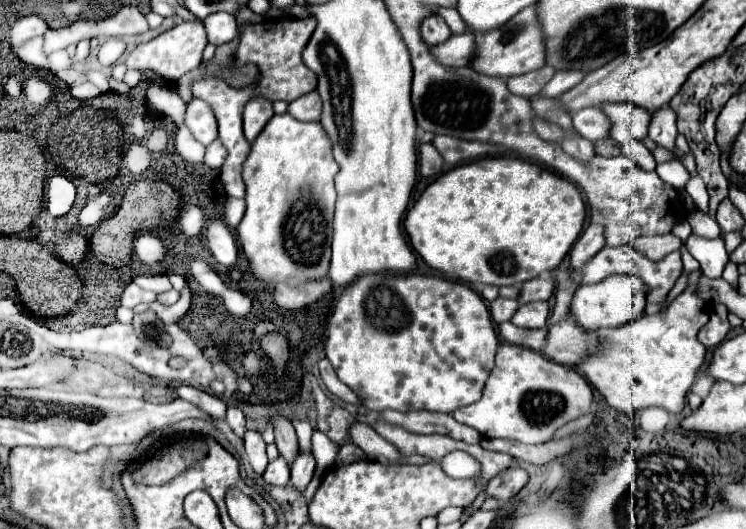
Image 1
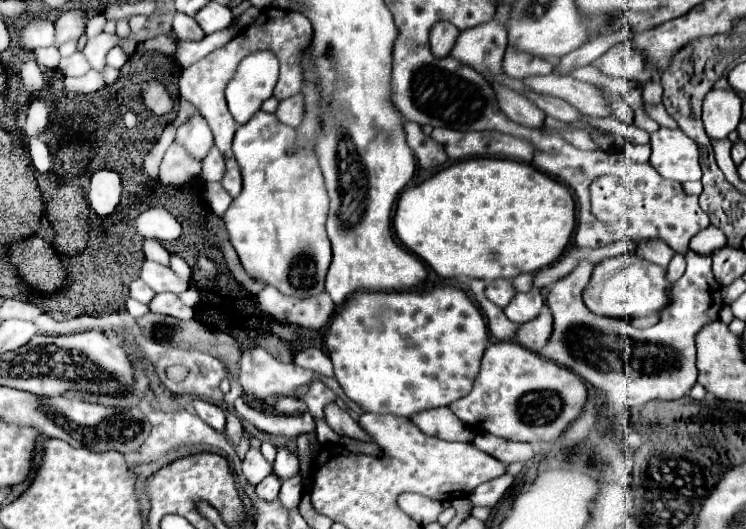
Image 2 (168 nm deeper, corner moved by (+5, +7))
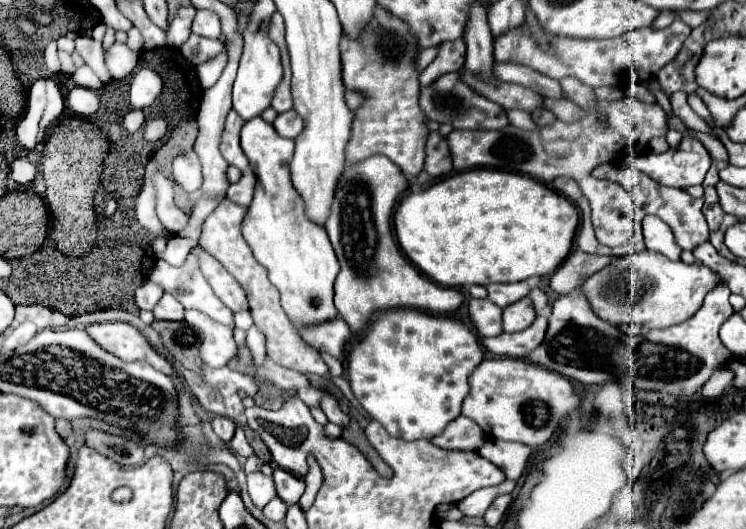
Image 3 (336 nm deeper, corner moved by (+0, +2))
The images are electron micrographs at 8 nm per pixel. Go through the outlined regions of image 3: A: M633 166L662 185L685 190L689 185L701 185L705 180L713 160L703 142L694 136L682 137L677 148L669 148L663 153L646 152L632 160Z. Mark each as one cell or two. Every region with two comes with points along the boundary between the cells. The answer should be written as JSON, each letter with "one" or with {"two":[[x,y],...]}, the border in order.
{"A":"one"}

